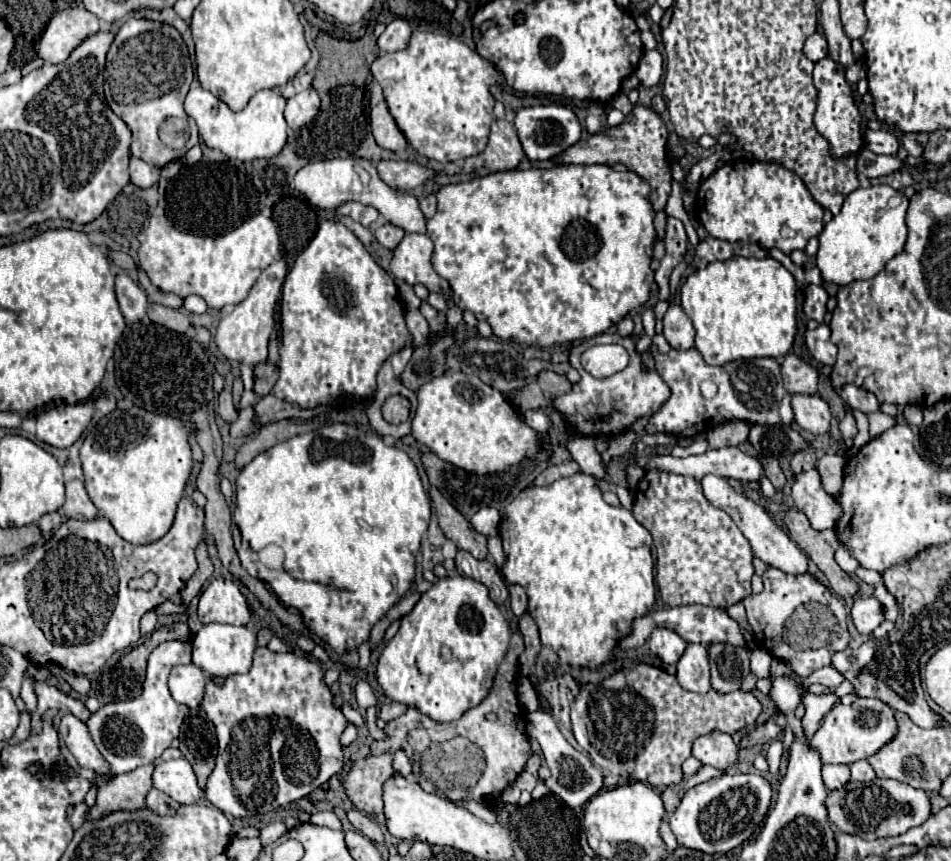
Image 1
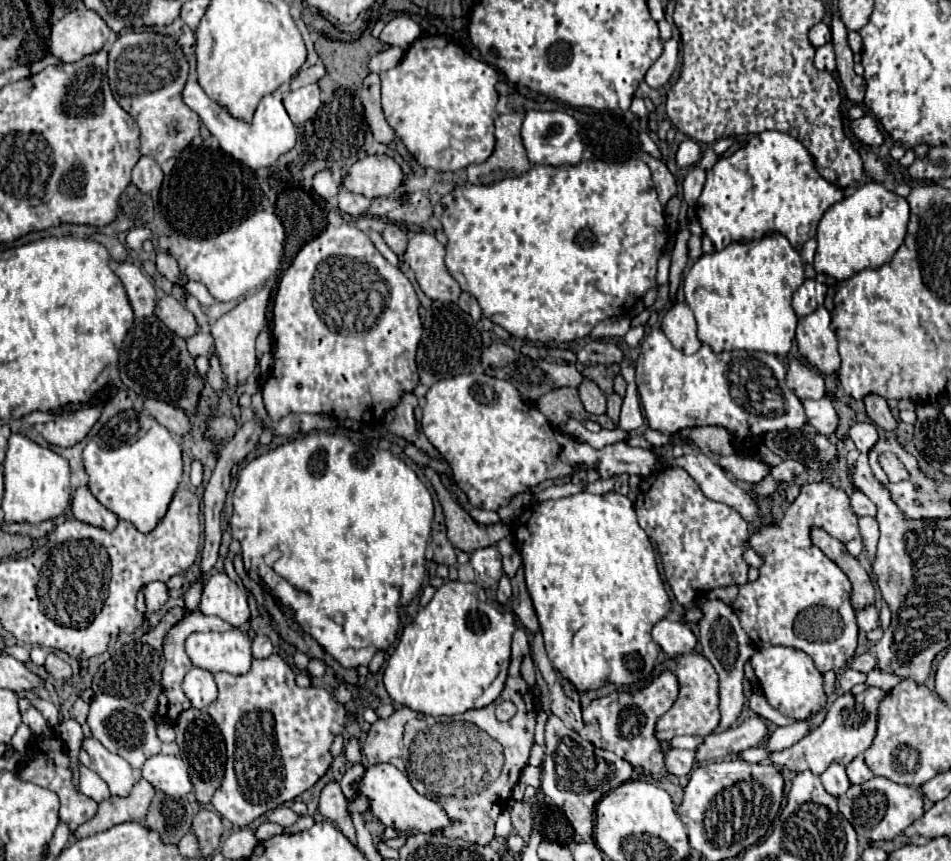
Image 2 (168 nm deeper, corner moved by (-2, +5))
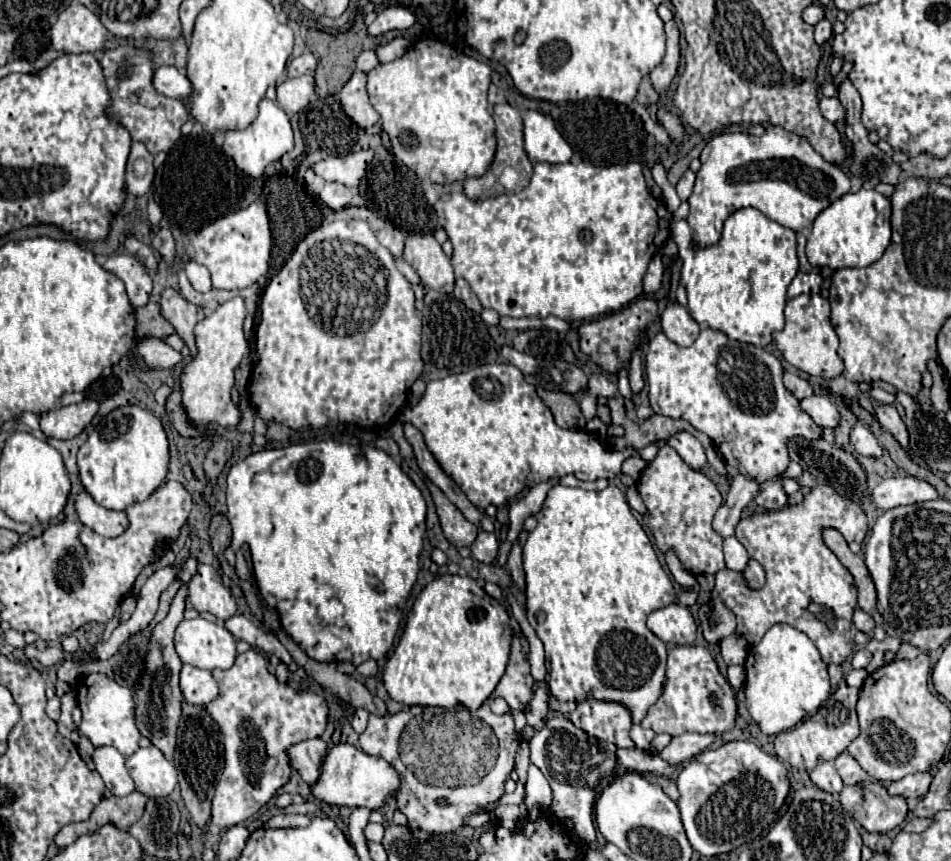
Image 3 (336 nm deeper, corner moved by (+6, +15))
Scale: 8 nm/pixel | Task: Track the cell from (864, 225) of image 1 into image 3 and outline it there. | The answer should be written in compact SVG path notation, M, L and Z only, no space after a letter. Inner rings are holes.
M876 190L848 192L834 204L830 204L812 224L806 256L812 266L840 268L864 268L874 264L890 244L890 200Z

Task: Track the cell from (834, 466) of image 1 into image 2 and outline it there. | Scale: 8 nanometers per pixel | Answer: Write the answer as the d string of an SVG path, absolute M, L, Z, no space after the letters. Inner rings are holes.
M828 482L818 484L806 484L798 498L790 504L790 508L784 514L784 520L776 526L762 526L758 534L750 536L750 546L762 554L764 564L760 568L760 578L756 582L748 582L746 586L740 586L738 600L734 602L734 612L740 614L742 628L750 634L754 646L788 646L794 650L806 652L818 672L838 672L848 666L848 662L854 656L856 650L856 638L858 638L858 626L854 608L850 606L850 580L844 576L844 572L832 564L830 558L826 558L816 546L810 542L810 528L818 526L828 532L834 532L835 537L850 541L861 538L858 534L858 520L854 514L850 514L850 506L846 506L848 494L832 486Z

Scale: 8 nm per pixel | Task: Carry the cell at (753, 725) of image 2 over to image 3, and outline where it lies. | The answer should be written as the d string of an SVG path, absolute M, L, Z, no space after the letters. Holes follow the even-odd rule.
M682 734L682 736L674 736L672 742L660 752L662 760L670 762L670 764L680 764L680 762L688 762L692 758L696 758L700 752L704 752L710 744L712 744L714 736L710 734Z

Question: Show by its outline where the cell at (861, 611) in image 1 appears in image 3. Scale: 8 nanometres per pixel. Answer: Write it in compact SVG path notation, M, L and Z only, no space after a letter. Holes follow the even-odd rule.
M856 608L856 612L854 612L854 626L856 626L858 630L870 634L870 632L874 630L876 622L874 622L874 618L872 618L870 614L866 614L866 612L862 612L860 608Z

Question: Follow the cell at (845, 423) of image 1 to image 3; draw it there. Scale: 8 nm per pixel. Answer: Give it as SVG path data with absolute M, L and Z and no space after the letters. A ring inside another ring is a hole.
M856 422L856 426L852 428L850 444L862 456L870 456L870 458L880 458L882 456L882 446L878 444L872 430L868 426L864 426L862 422Z

